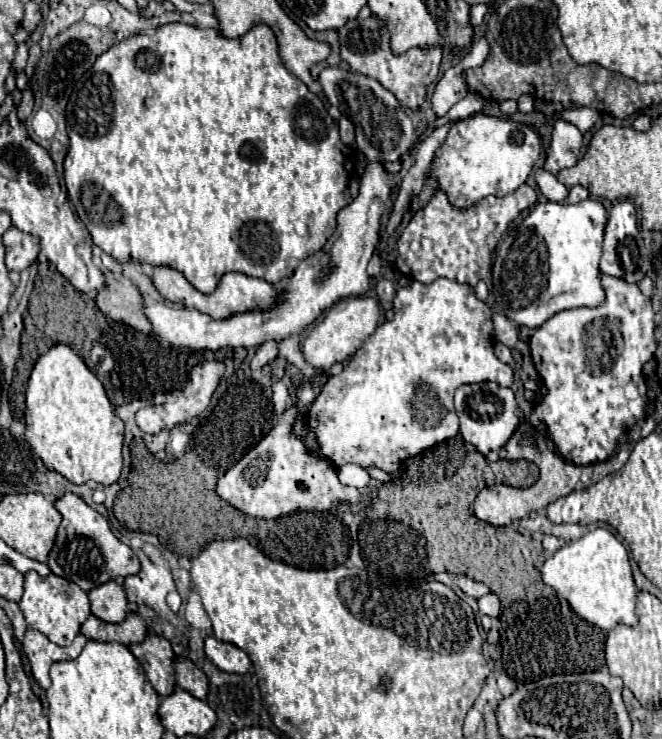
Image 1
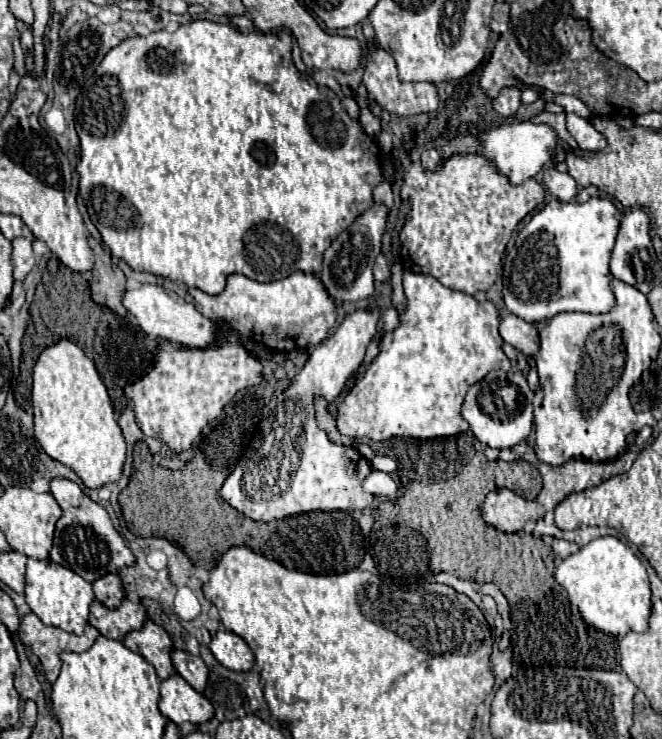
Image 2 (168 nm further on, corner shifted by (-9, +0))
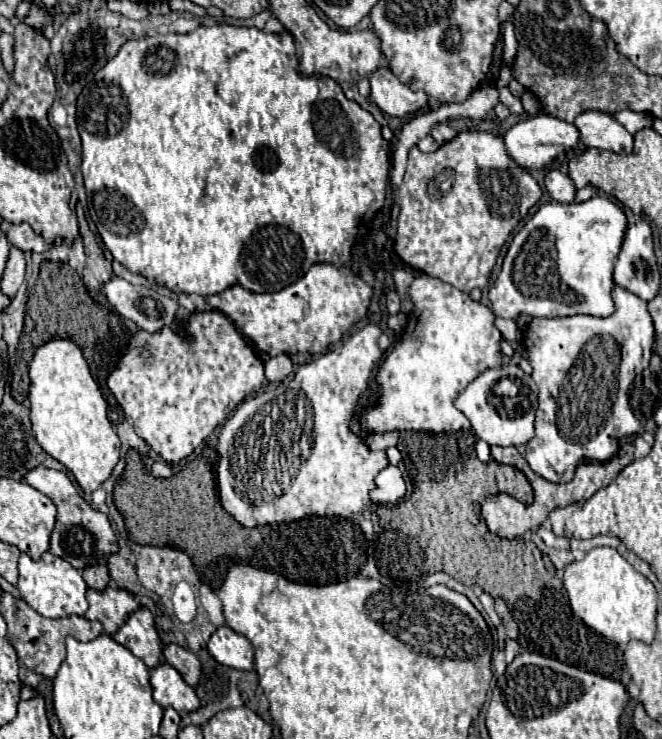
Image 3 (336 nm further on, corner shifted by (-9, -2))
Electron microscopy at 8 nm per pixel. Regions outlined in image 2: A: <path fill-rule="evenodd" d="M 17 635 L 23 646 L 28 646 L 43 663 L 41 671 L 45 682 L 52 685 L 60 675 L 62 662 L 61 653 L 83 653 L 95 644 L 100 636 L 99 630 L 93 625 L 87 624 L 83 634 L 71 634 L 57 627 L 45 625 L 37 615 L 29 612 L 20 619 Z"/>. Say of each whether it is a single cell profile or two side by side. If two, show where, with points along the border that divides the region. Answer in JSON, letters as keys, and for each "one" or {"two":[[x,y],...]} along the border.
{"A":"one"}

